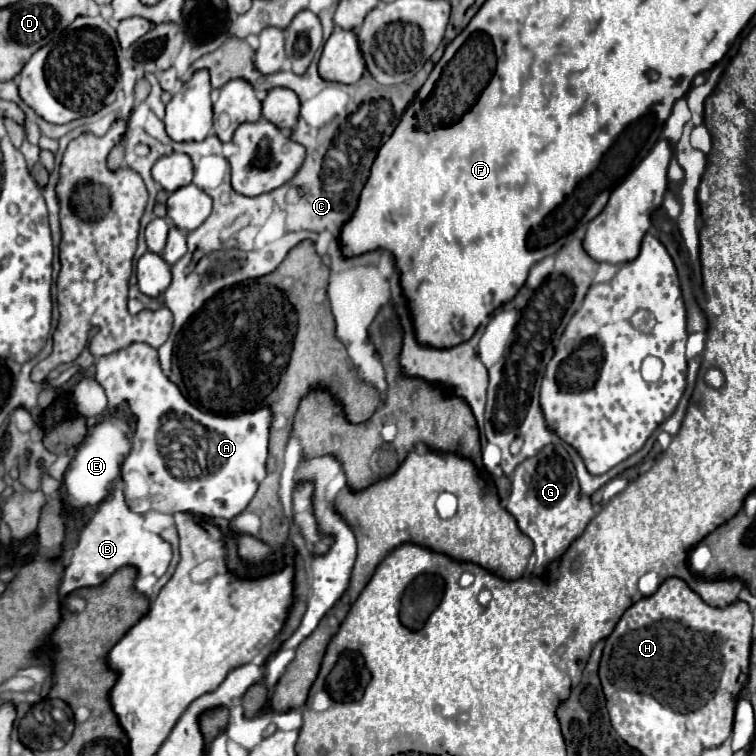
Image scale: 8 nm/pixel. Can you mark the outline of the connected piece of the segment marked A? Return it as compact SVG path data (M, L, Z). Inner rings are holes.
M135 342L97 358L95 380L107 394L107 408L127 406L133 416L131 450L121 464L125 502L133 512L191 512L231 520L247 508L267 474L269 408L237 416L201 412L163 374L157 350L145 342ZM197 424L205 428L203 440L197 440Z

